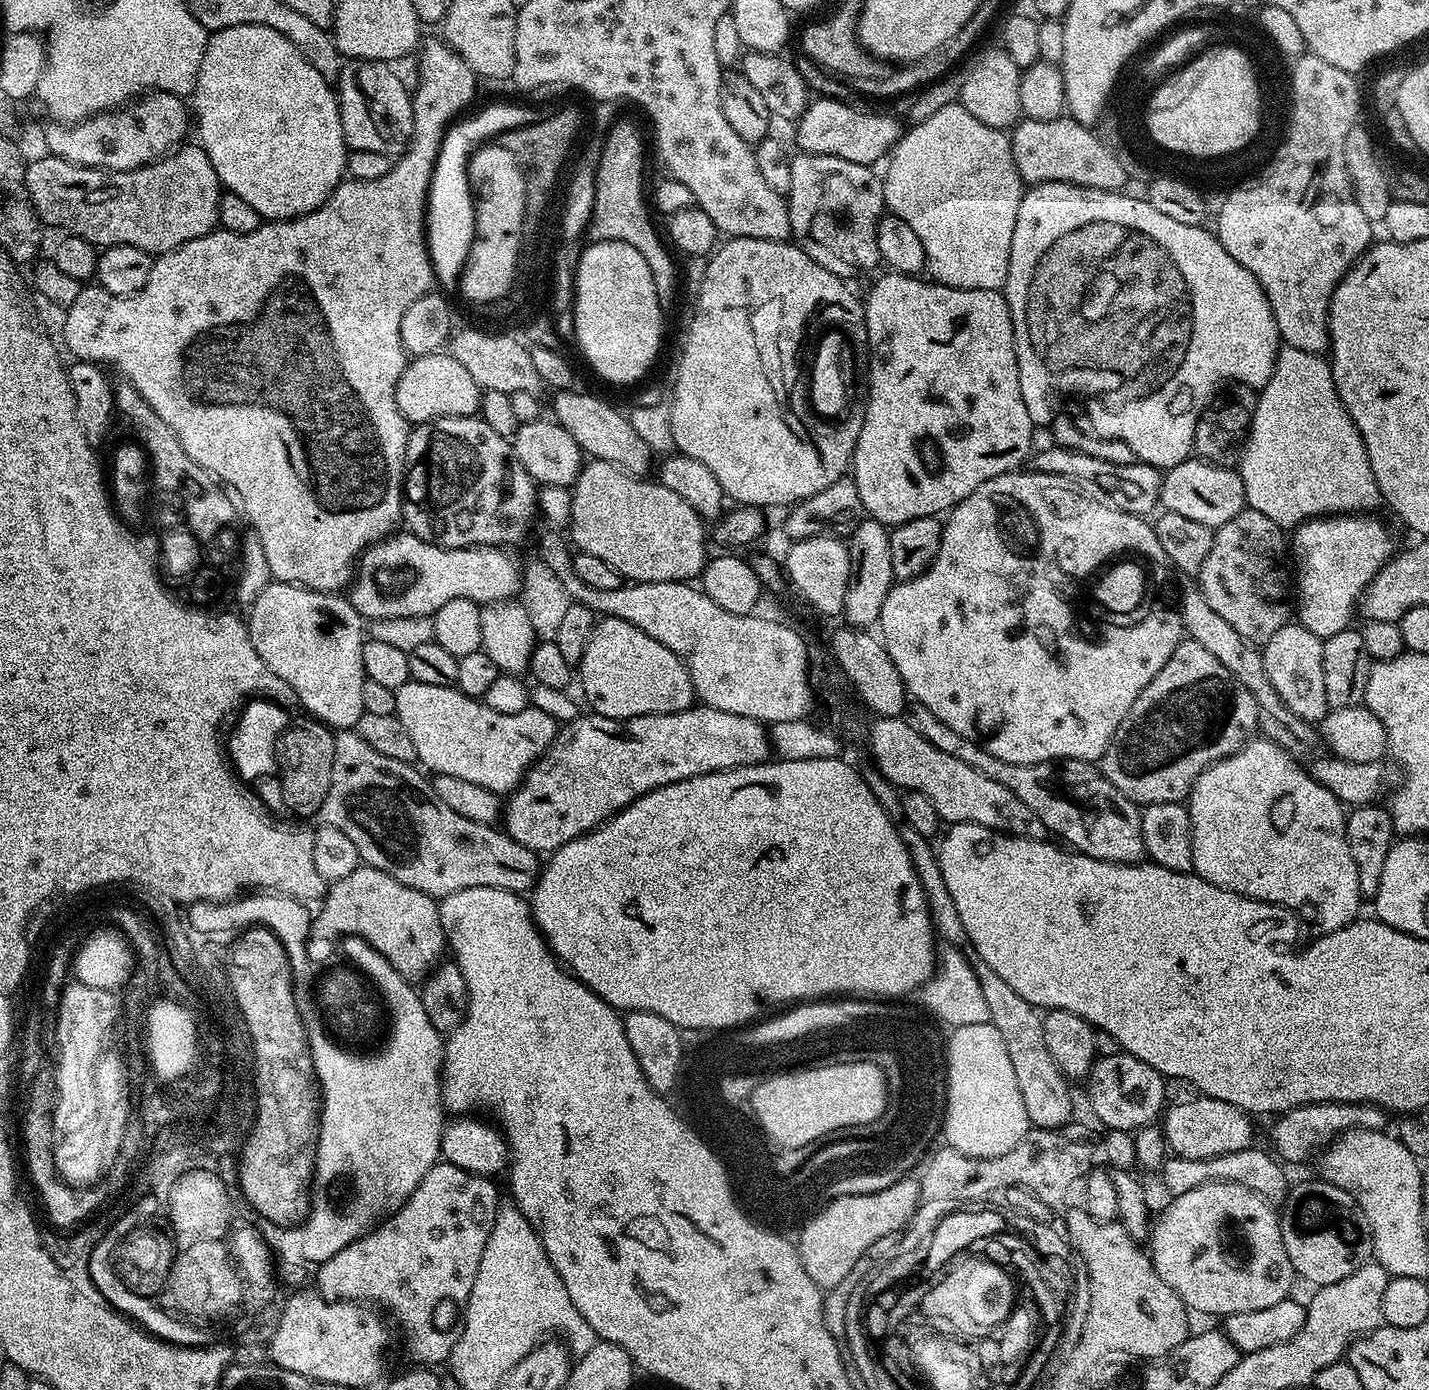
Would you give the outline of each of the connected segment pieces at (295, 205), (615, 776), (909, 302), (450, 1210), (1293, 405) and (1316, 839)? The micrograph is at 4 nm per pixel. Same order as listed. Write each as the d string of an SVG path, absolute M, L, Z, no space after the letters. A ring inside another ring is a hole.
M243 24L242 26L230 26L208 37L208 45L202 54L200 69L196 75L196 86L190 93L190 108L194 113L194 128L200 131L198 143L204 149L204 153L210 158L214 170L218 174L221 185L227 191L238 194L249 206L254 206L258 214L265 221L294 220L298 216L304 216L315 208L320 208L330 198L330 194L339 186L346 176L349 149L344 142L342 134L342 122L340 121L340 101L333 85L310 62L306 62L304 55L296 49L294 42L282 38L278 30L270 30L270 26L258 26L257 24Z
M693 706L681 712L646 714L645 716L635 716L629 720L611 720L605 716L584 714L571 725L570 731L572 733L569 734L568 740L564 737L564 734L557 735L556 741L549 746L547 752L529 768L528 773L524 775L524 779L520 781L520 787L507 797L506 807L502 812L502 824L508 836L514 838L514 842L526 846L530 851L537 854L554 853L562 846L566 846L566 842L570 842L579 836L585 836L592 829L601 827L604 821L611 820L627 804L633 804L639 796L645 796L648 792L652 792L656 788L661 788L674 782L682 782L686 778L694 778L702 774L721 772L722 770L741 768L742 766L763 764L770 756L770 732L761 720L742 718L742 714L730 714L726 710L714 710L707 706Z
M889 271L887 275L869 290L868 300L866 296L863 301L864 325L868 331L867 351L872 352L872 369L868 372L868 405L863 405L862 408L864 421L858 434L856 449L852 452L850 475L858 486L858 498L862 498L865 513L879 524L895 526L910 522L914 518L939 517L961 504L974 490L978 490L978 486L982 486L982 482L1019 469L1023 465L1020 463L1024 459L1025 463L1032 452L1034 425L1030 414L1026 414L1025 403L1022 402L1018 362L1015 358L1018 341L1012 329L1012 310L1003 291L951 288L928 278L920 280L924 278L916 274Z
M437 1162L397 1212L315 1269L315 1291L328 1300L354 1300L379 1306L400 1323L404 1344L417 1365L443 1365L460 1337L462 1324L457 1319L458 1310L468 1305L470 1290L478 1274L478 1262L482 1262L482 1250L486 1250L486 1238L490 1238L494 1226L498 1203L492 1183L487 1176L467 1172L447 1162Z
M1281 347L1276 354L1274 370L1257 396L1260 397L1257 400L1255 397L1250 427L1238 457L1247 507L1258 510L1258 514L1266 514L1270 522L1285 530L1295 529L1305 520L1315 520L1317 516L1368 514L1376 510L1372 508L1381 507L1380 487L1374 478L1374 470L1370 470L1362 434L1338 394L1332 365L1323 355Z
M1259 738L1249 740L1233 756L1212 764L1193 782L1186 807L1192 823L1192 872L1201 876L1206 882L1210 882L1222 890L1230 890L1239 896L1248 896L1251 900L1261 900L1267 904L1278 904L1282 908L1291 908L1305 921L1307 921L1306 919L1317 920L1320 923L1319 931L1321 933L1336 932L1339 928L1351 924L1361 915L1362 897L1358 886L1358 870L1354 866L1350 846L1346 842L1345 805L1341 804L1337 796L1330 794L1330 790L1326 790L1326 786L1318 783L1307 767L1300 768L1299 762L1282 745L1275 744L1272 740L1259 740Z

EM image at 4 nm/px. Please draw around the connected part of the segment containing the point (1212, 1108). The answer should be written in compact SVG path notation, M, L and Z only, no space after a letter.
M1203 1094L1195 1098L1197 1100L1184 1100L1172 1109L1169 1107L1163 1113L1164 1141L1173 1157L1209 1160L1218 1154L1234 1154L1234 1150L1253 1147L1253 1117L1249 1113L1243 1112L1238 1106L1230 1106L1230 1102L1215 1100Z

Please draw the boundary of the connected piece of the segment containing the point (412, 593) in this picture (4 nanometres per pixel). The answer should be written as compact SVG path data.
M404 530L389 536L387 540L380 540L369 546L360 555L358 563L366 566L366 562L378 562L378 564L406 562L420 572L416 584L408 590L404 598L400 596L388 600L378 594L370 596L370 576L362 578L362 574L355 574L350 585L350 599L357 612L368 622L382 618L414 618L415 616L431 618L440 606L454 598L474 600L480 606L508 602L515 597L512 595L515 592L517 595L522 588L521 565L516 565L515 558L508 552L511 551L504 548L443 548Z

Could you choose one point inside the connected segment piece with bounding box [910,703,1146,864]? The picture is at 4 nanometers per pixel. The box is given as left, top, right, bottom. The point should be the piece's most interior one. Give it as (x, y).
(1084, 808)

